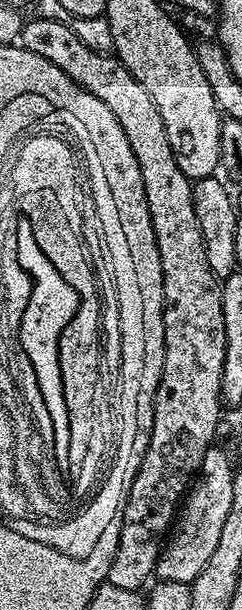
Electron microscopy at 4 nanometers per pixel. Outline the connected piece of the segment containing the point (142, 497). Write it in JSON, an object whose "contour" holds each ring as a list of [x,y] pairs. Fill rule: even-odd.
{"contour":[[[32,16],[24,20],[18,44],[41,55],[41,59],[49,59],[53,67],[61,67],[61,71],[65,71],[69,79],[76,81],[85,91],[97,95],[97,99],[101,99],[101,103],[105,103],[105,107],[113,111],[117,123],[121,123],[121,131],[125,131],[125,139],[129,139],[129,147],[133,147],[133,155],[137,155],[137,167],[141,167],[141,183],[145,183],[149,219],[153,223],[153,235],[164,272],[165,361],[153,403],[152,435],[136,471],[136,478],[127,492],[120,541],[117,543],[117,551],[113,555],[106,580],[106,584],[121,587],[124,591],[142,590],[155,577],[159,552],[168,540],[169,530],[176,520],[189,486],[196,480],[205,459],[205,451],[212,448],[214,441],[211,440],[214,439],[215,428],[219,425],[221,373],[225,371],[225,314],[221,307],[221,281],[213,275],[209,259],[205,259],[205,239],[201,239],[201,223],[197,223],[197,211],[193,207],[193,182],[185,175],[185,171],[181,171],[181,167],[177,167],[177,159],[173,159],[173,147],[169,147],[169,135],[165,131],[161,111],[157,111],[157,106],[153,103],[153,98],[145,92],[145,87],[141,87],[141,83],[137,83],[137,79],[129,75],[118,57],[110,52],[98,53],[90,50],[65,23]]]}

